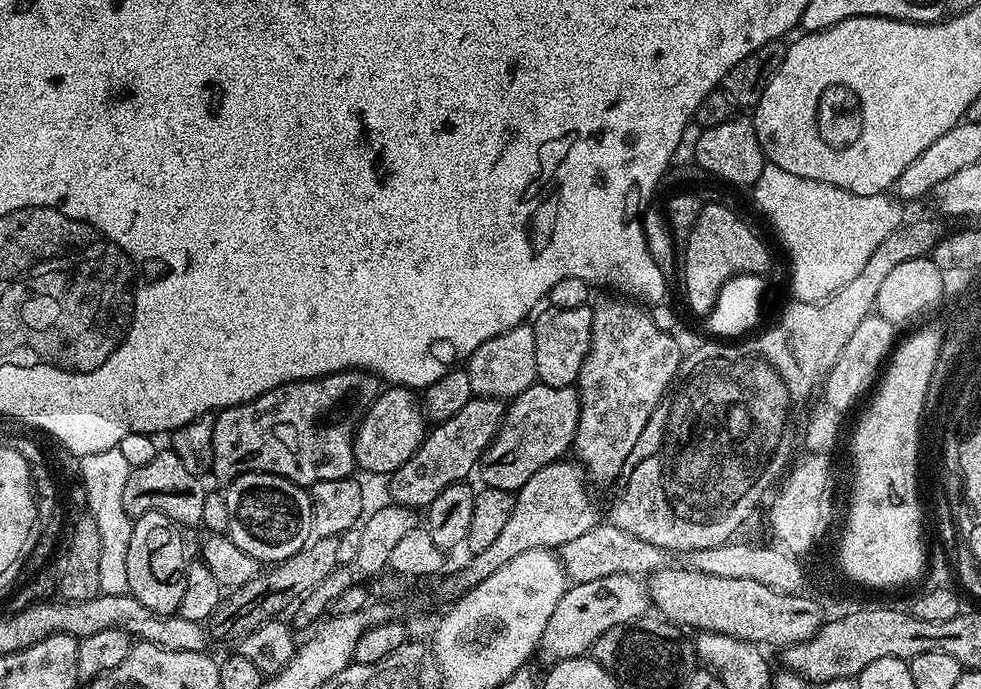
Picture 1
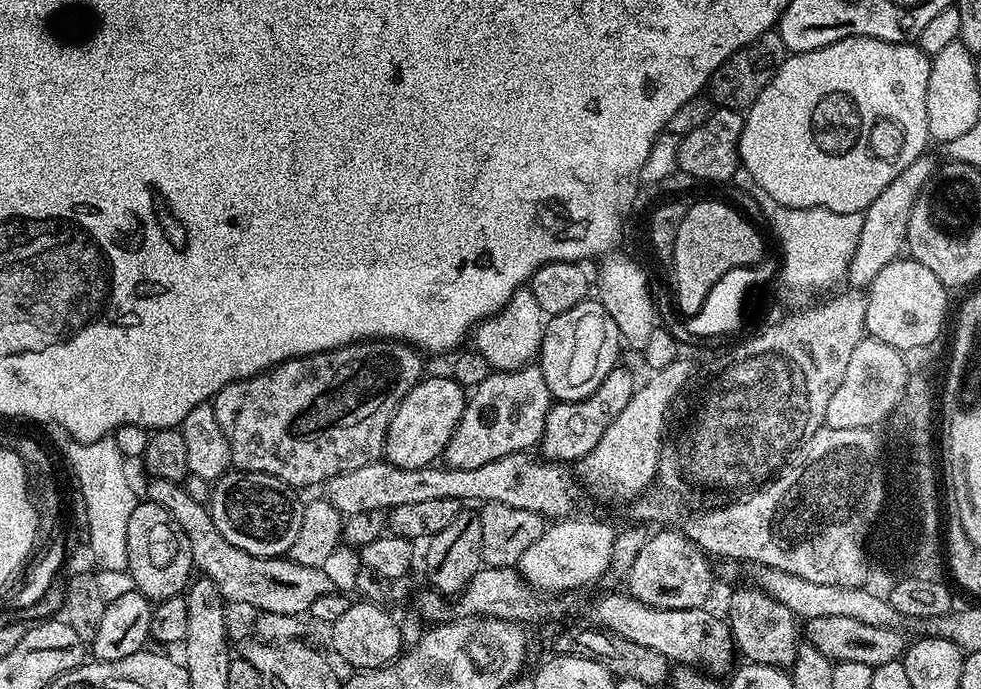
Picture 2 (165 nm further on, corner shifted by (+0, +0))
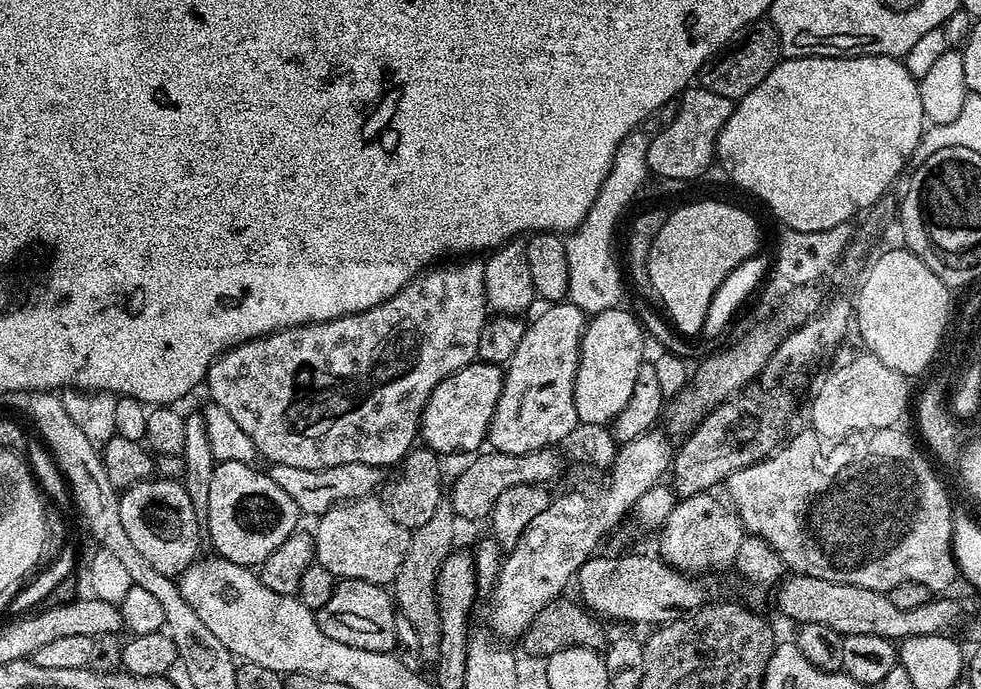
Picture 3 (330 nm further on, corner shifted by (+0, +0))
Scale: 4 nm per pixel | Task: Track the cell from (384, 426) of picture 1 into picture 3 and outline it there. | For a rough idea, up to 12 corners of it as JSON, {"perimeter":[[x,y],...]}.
{"perimeter":[[473,362],[434,386],[419,439],[437,454],[485,443],[504,374]]}

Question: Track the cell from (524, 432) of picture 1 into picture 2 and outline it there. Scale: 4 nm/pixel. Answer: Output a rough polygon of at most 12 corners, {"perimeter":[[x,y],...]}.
{"perimeter":[[617,366],[586,398],[553,403],[539,455],[578,462],[626,410],[637,381]]}

